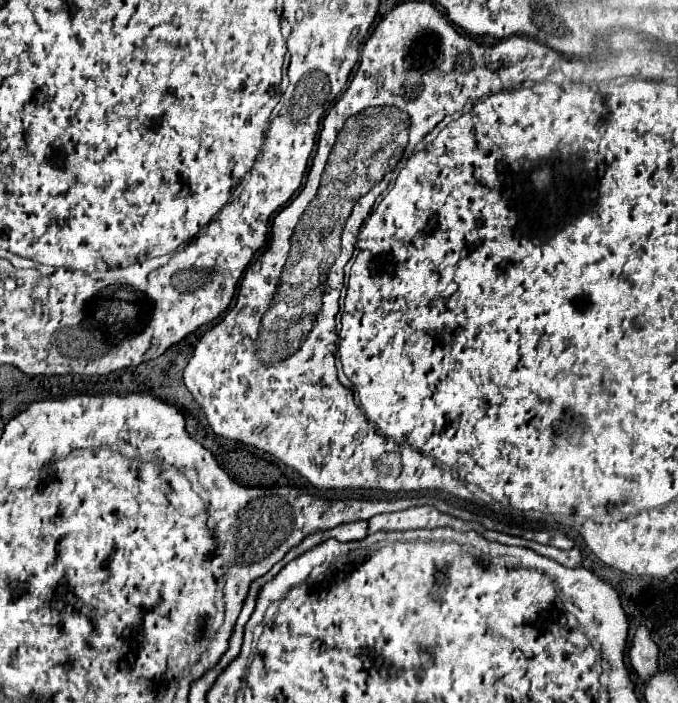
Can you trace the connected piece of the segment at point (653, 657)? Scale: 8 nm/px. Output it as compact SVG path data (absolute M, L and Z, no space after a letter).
M643 625L637 627L631 647L629 647L629 661L641 679L645 679L645 677L649 677L649 673L657 671L657 651L659 649L653 643L647 627L643 627Z

